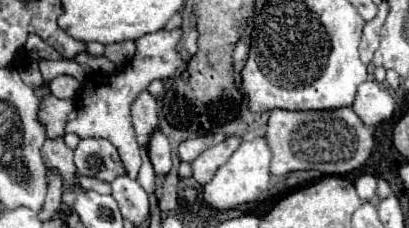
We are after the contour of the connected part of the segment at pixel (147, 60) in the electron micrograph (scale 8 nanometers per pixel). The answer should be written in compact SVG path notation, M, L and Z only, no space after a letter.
M181 27L177 29L161 29L157 33L143 35L135 41L135 55L129 61L129 65L115 73L93 73L83 81L83 89L77 97L77 117L67 123L65 131L75 133L81 139L85 137L103 137L109 139L121 155L121 161L127 169L127 175L131 179L137 179L137 171L141 167L139 147L135 141L133 125L131 125L131 103L137 99L139 93L143 93L151 81L155 79L169 79L177 67L183 63L183 57L179 53L179 41L181 41Z

